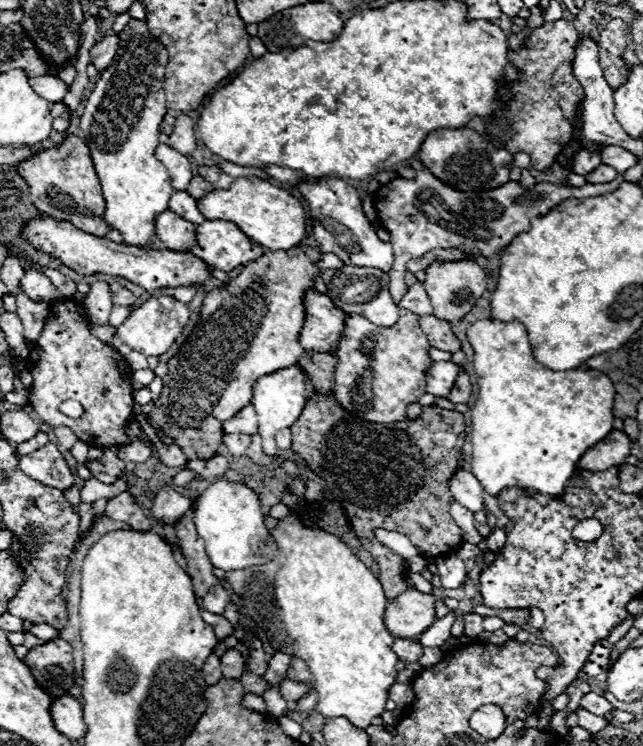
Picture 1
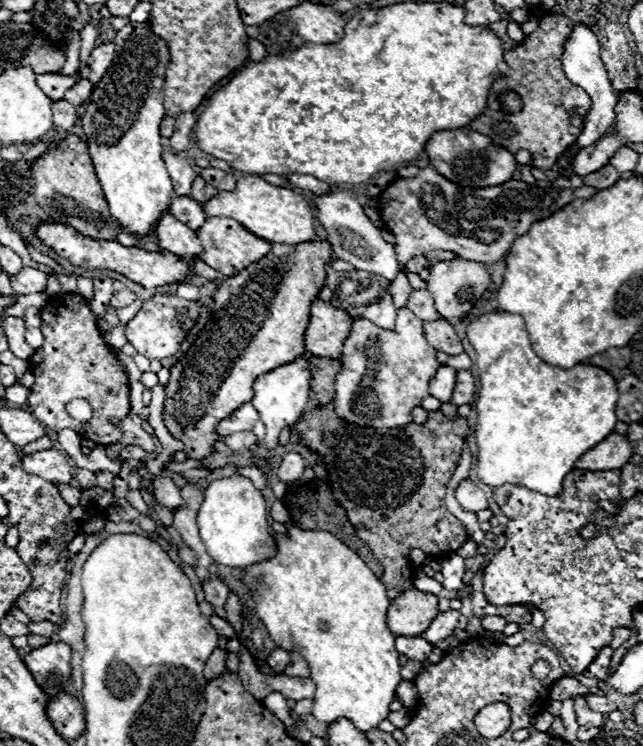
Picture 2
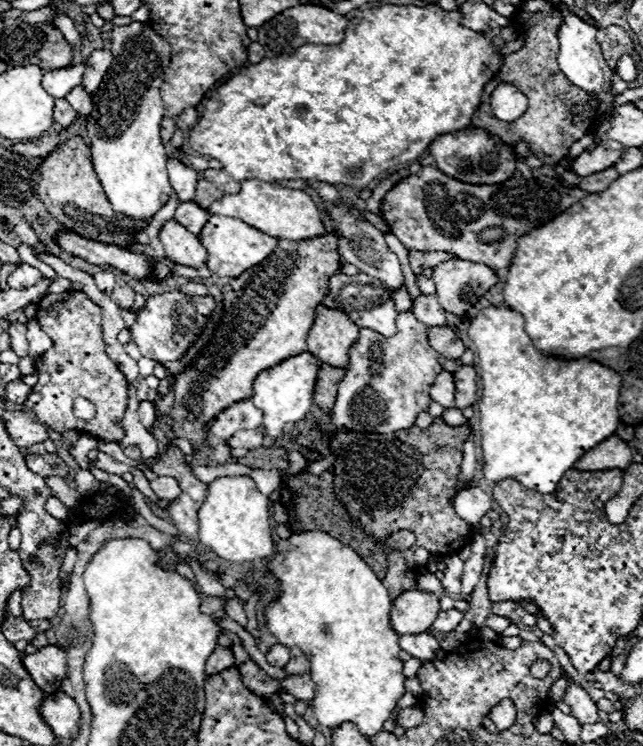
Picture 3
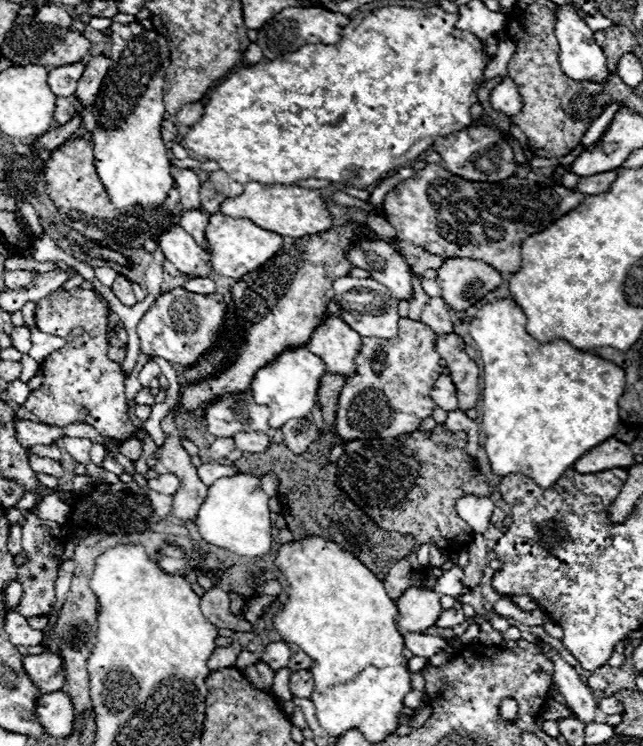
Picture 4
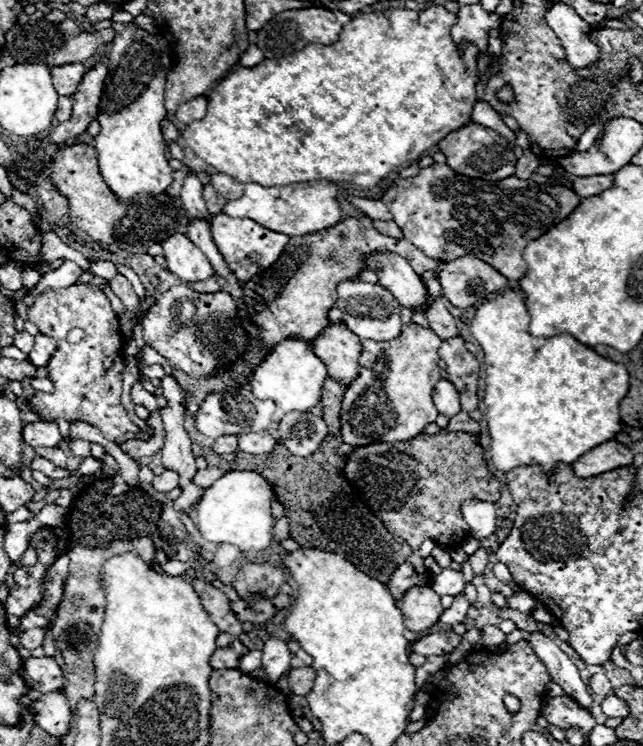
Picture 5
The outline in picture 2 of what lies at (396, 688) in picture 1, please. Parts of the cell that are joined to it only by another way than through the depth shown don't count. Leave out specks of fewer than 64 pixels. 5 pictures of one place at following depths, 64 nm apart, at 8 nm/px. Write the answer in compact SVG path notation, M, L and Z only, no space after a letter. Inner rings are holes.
M402 680L398 690L396 690L396 698L404 702L406 708L414 708L418 704L418 690L414 686L414 682L410 680Z

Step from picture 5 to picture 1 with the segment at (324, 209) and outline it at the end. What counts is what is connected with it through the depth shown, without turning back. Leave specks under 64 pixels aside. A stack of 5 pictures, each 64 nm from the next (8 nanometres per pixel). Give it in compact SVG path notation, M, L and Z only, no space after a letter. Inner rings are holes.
M256 176L234 178L228 190L214 190L212 194L200 198L198 210L206 220L234 222L250 240L264 246L264 250L288 250L306 238L308 220L300 200Z

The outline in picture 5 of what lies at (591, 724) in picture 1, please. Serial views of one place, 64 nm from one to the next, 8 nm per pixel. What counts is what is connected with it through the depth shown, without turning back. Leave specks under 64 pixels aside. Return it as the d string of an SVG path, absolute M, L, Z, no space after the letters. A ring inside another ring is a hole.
M532 632L528 636L528 642L532 644L532 650L536 656L540 656L542 664L548 668L550 678L562 686L562 690L572 696L576 702L580 702L584 708L592 708L592 696L588 692L588 686L582 682L576 666L570 662L570 658L554 644L552 638L544 636L542 632Z

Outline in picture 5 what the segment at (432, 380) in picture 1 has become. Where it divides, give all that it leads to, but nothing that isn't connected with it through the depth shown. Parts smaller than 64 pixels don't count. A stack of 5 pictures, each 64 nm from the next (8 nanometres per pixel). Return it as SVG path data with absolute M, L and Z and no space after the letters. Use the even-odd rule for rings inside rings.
M440 380L432 392L434 396L434 404L438 408L440 414L444 414L446 418L452 418L454 414L458 414L462 408L460 408L460 398L458 398L458 392L454 388L452 382L448 380Z

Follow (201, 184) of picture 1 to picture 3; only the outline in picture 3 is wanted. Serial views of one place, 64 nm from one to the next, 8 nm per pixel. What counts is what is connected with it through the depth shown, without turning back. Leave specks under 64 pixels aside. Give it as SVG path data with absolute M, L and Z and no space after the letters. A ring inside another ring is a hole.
M198 180L196 186L196 204L200 204L200 208L208 210L212 202L220 200L222 194L214 188L214 184L208 184L208 180Z

